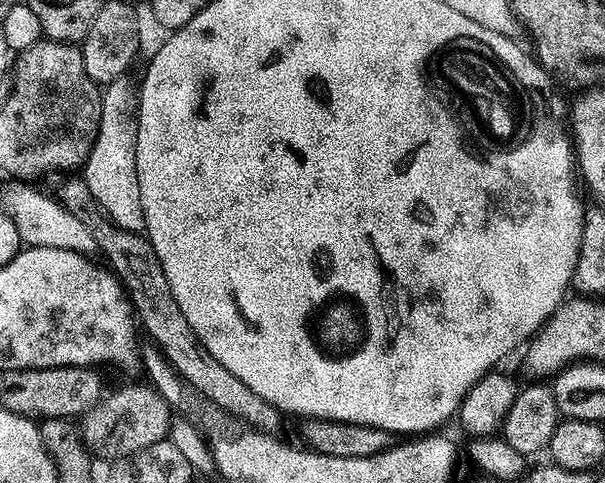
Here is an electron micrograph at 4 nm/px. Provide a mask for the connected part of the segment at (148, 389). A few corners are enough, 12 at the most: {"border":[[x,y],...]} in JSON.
{"border":[[151,385],[111,393],[82,421],[92,455],[131,458],[169,436]]}

